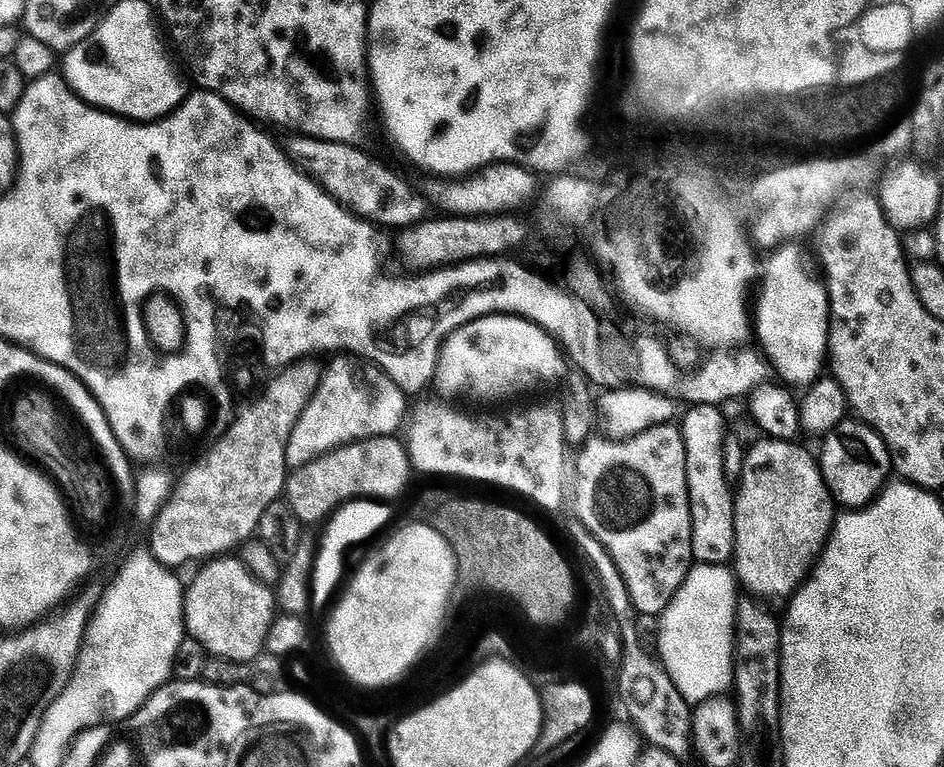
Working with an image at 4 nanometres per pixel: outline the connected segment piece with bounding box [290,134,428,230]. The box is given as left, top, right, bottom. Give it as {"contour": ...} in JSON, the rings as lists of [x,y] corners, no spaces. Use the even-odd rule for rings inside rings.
{"contour":[[[293,135],[290,155],[335,200],[351,208],[361,220],[370,220],[381,229],[403,230],[423,225],[428,216],[428,204],[399,176],[372,156],[367,156],[348,142],[313,140]]]}

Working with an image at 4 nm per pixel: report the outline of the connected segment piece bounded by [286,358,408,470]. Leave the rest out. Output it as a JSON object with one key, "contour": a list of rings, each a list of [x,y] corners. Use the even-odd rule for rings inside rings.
{"contour":[[[340,359],[320,378],[320,385],[312,401],[302,410],[294,434],[286,446],[286,458],[289,469],[304,468],[312,460],[317,460],[327,452],[342,447],[343,444],[355,444],[358,440],[369,440],[375,436],[396,436],[405,427],[404,411],[408,404],[406,394],[394,381],[385,379],[383,385],[372,394],[372,380],[377,375],[371,366]],[[354,374],[360,378],[360,387],[355,392]]]}

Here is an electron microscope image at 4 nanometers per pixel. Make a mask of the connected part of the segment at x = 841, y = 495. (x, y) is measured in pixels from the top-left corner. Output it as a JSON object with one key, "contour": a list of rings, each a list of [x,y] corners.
{"contour":[[[845,419],[836,431],[827,433],[818,451],[820,472],[832,491],[833,500],[844,510],[869,507],[884,491],[894,472],[892,455],[883,438],[863,419],[852,419]]]}

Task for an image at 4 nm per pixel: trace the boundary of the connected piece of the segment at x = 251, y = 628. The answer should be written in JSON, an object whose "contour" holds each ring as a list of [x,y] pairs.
{"contour":[[[216,558],[205,563],[199,569],[201,572],[193,578],[192,584],[190,580],[184,594],[184,627],[191,639],[206,646],[209,657],[252,662],[259,652],[265,651],[270,626],[278,615],[276,593],[248,568],[243,559],[232,559],[236,558]]]}

